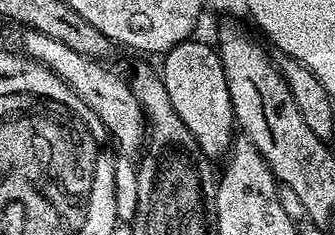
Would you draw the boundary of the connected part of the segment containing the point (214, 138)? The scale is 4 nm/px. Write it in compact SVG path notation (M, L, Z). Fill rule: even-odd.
M198 38L182 40L162 57L161 75L165 90L169 90L169 102L177 110L177 118L189 126L189 134L197 138L197 146L209 158L226 157L237 136L233 98L229 98L229 82L225 82L225 70L214 47L202 44Z

